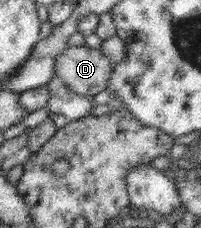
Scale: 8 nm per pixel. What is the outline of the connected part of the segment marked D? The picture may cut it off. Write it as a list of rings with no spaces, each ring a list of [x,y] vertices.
[[[67,46],[56,58],[55,76],[74,93],[94,96],[107,89],[113,68],[101,50]]]

